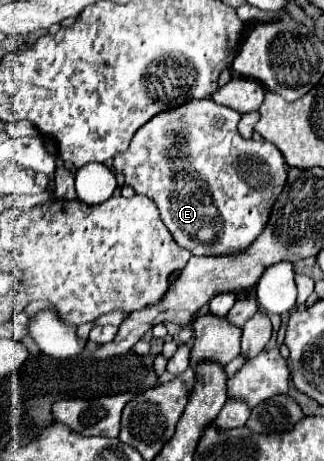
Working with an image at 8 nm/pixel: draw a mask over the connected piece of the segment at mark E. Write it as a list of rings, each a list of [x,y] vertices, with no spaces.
[[[211,98],[191,100],[179,108],[155,114],[133,136],[127,152],[115,154],[113,168],[125,176],[125,184],[133,186],[137,194],[149,196],[159,212],[163,224],[169,228],[179,246],[191,254],[231,254],[247,248],[263,230],[269,220],[269,212],[287,178],[287,164],[279,148],[271,142],[245,140],[237,124],[241,114],[215,104]]]

